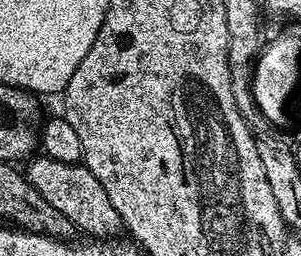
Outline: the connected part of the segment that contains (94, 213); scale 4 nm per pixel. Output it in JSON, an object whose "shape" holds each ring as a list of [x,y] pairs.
{"shape":[[[43,153],[27,160],[27,180],[38,191],[40,197],[58,209],[63,216],[68,217],[75,225],[77,232],[85,233],[88,237],[107,239],[121,234],[124,222],[118,217],[118,209],[110,201],[106,189],[98,182],[98,177],[90,173],[90,169],[83,162],[67,163],[66,161],[54,161],[49,155]]]}

